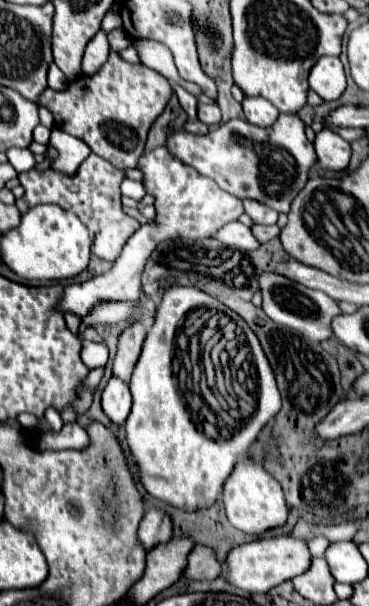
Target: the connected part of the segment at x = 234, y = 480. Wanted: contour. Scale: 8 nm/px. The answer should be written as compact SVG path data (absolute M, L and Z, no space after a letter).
M247 455L235 465L233 473L225 481L223 501L225 501L229 521L237 529L241 529L243 533L249 533L249 535L263 533L265 529L285 525L285 521L287 521L287 511L289 509L285 505L285 497L283 497L279 481L271 473L267 473L261 463L253 461Z

